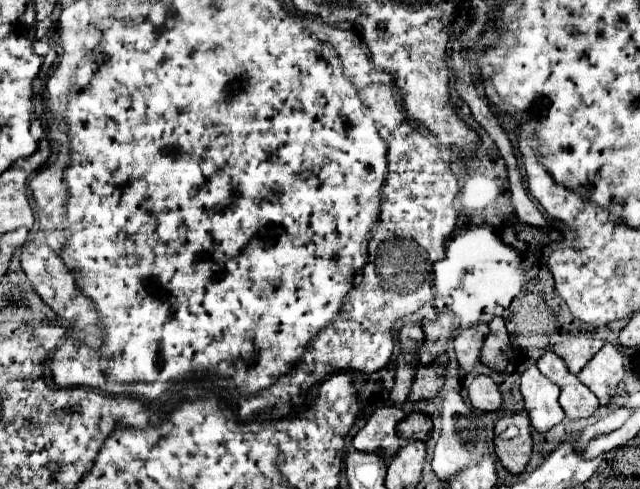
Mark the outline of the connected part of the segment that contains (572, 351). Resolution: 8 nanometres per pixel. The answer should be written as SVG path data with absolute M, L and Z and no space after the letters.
M571 337L559 345L553 347L553 351L565 361L571 373L579 373L585 363L603 347L601 339L589 339L589 337Z

